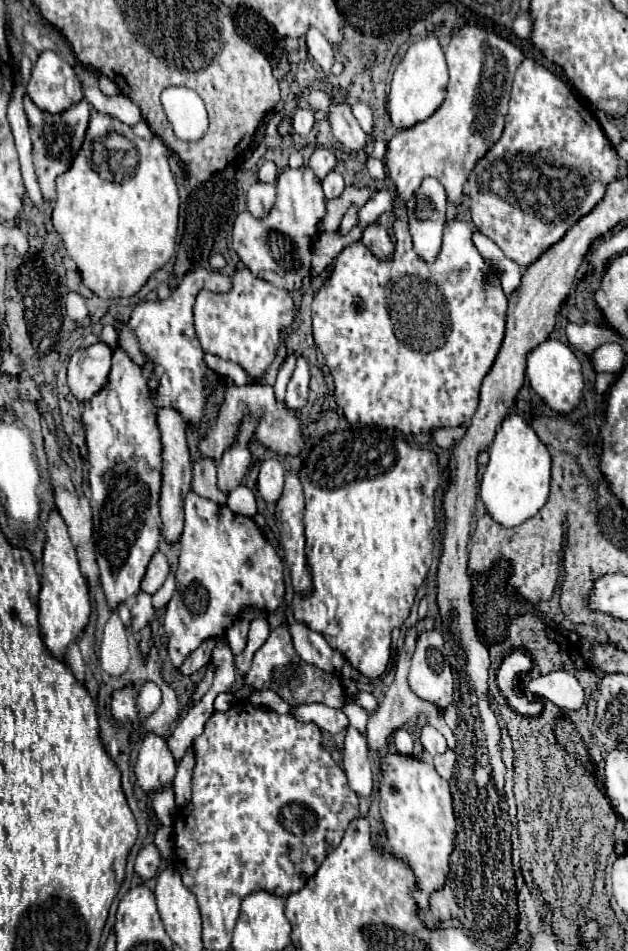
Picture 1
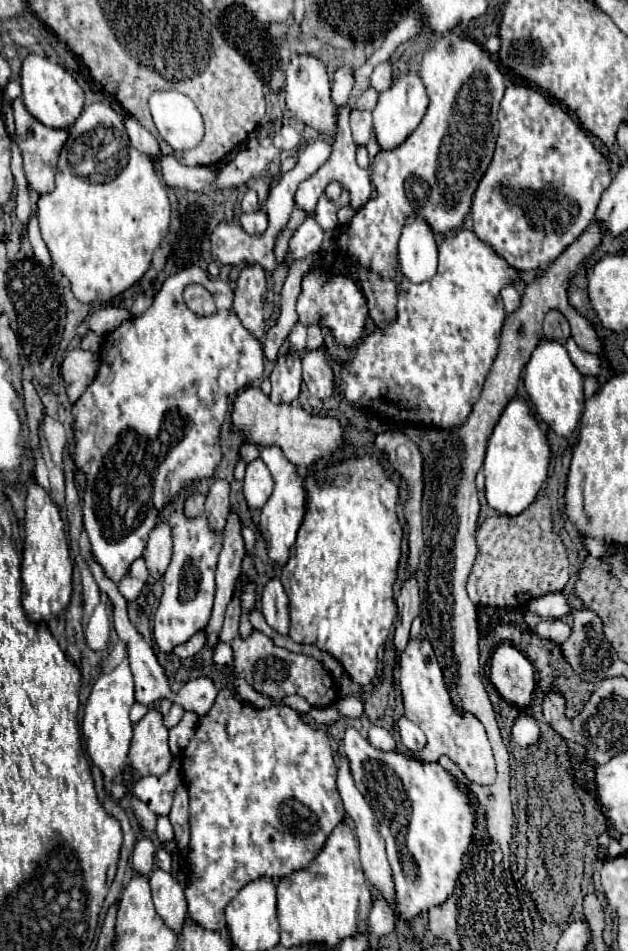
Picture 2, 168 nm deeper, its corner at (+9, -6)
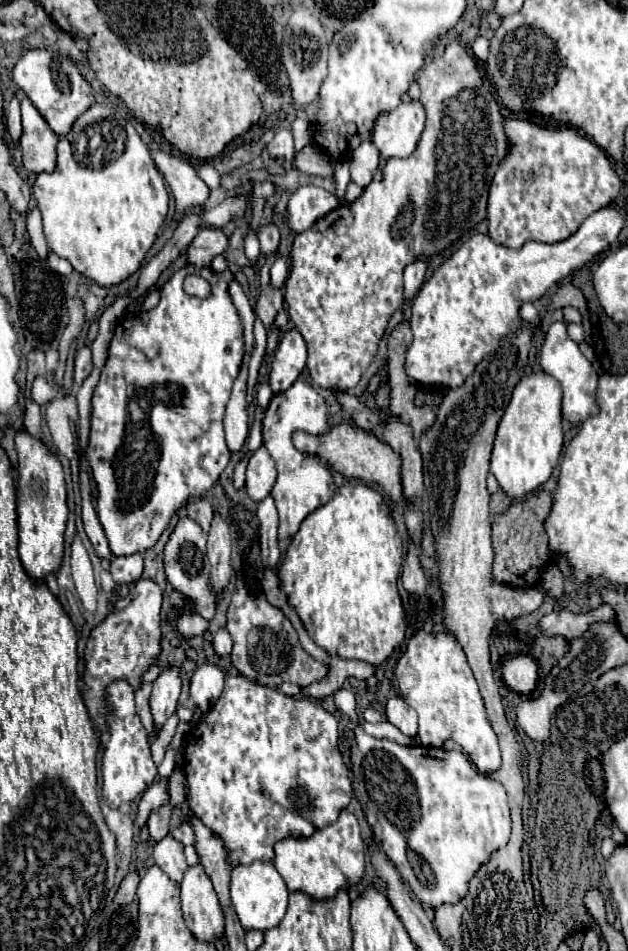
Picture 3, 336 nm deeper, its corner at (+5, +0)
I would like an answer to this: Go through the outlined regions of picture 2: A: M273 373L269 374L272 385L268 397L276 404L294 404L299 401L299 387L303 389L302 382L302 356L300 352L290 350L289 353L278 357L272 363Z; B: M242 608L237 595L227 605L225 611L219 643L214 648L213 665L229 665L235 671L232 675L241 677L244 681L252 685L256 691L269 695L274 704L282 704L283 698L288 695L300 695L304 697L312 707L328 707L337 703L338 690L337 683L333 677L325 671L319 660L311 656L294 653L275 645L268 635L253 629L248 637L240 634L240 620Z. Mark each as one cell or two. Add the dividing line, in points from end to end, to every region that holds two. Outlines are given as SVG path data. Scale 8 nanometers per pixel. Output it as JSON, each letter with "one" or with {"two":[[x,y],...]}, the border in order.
{"A":"one","B":{"two":[[220,641],[222,640],[231,648],[232,665]]}}

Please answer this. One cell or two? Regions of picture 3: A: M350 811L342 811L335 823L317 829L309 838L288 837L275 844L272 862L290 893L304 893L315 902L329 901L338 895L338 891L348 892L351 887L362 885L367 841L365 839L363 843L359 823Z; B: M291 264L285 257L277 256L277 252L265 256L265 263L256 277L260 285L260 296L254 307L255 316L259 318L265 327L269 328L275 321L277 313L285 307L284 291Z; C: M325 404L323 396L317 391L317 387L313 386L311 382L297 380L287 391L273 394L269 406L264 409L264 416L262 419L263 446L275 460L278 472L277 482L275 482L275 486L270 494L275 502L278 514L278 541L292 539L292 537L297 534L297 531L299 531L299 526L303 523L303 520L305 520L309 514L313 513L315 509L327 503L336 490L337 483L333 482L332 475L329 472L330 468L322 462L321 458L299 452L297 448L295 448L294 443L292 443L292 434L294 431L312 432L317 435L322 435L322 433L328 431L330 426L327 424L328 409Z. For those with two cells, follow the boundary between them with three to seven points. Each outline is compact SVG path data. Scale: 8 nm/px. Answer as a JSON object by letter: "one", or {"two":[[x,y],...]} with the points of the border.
{"A":"one","B":{"two":[[278,256],[270,267],[269,275],[270,281],[282,290]]},"C":"one"}

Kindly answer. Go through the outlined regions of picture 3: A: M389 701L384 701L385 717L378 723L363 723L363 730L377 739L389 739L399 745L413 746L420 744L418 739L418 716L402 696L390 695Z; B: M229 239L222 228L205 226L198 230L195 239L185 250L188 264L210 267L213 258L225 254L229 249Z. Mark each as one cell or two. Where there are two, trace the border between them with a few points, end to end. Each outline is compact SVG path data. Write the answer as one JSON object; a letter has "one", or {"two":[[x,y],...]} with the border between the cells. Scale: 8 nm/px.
{"A":{"two":[[385,716],[404,734],[417,738]]},"B":"one"}

